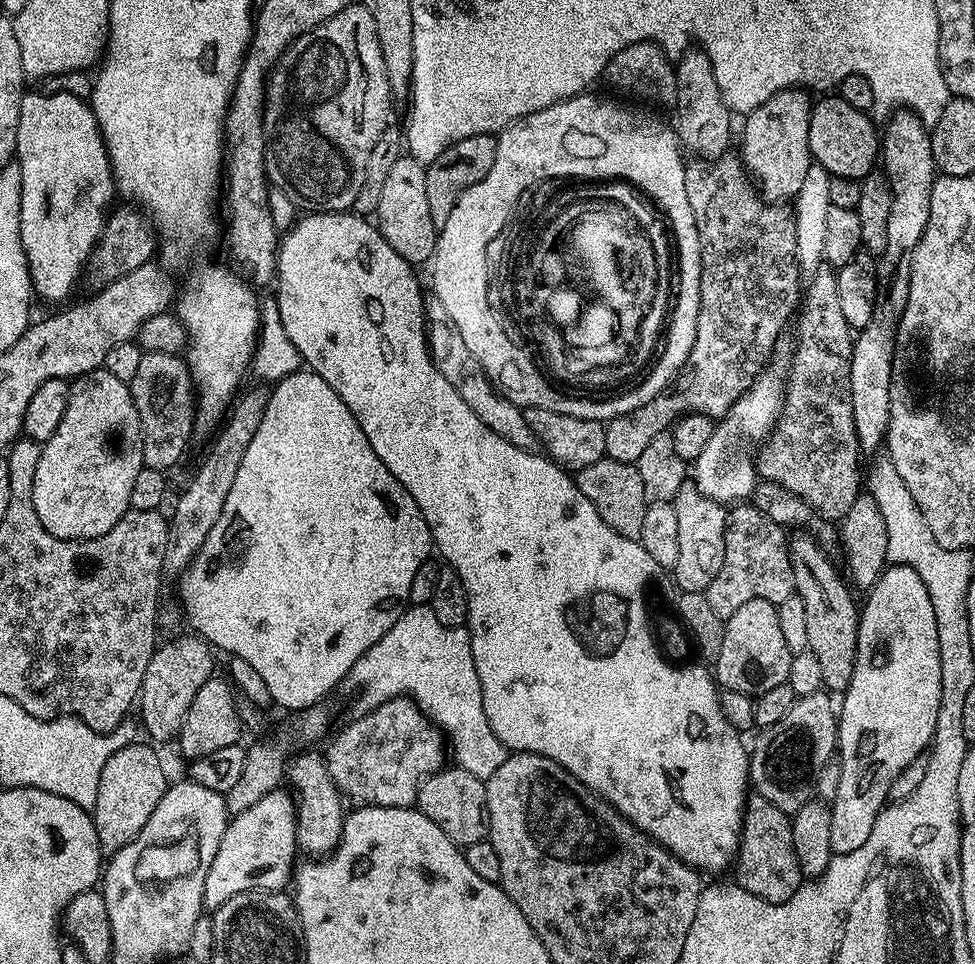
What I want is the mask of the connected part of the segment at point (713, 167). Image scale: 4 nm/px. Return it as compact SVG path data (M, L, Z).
M725 154L715 158L692 158L684 165L686 174L686 198L690 198L690 210L694 210L694 223L698 226L700 235L700 263L704 269L700 275L700 309L698 310L698 326L696 327L694 337L694 346L686 355L684 367L676 373L676 379L669 383L667 388L661 388L657 396L653 396L650 402L638 404L634 410L626 414L616 416L606 424L606 450L605 457L609 460L635 464L638 458L642 458L642 450L654 442L654 438L665 435L684 416L694 414L706 414L713 418L719 418L726 415L730 406L738 402L738 398L746 389L756 383L758 377L765 371L768 359L772 356L772 351L776 348L776 339L784 332L784 327L788 324L788 319L792 316L792 311L796 308L796 303L800 300L800 279L802 273L800 265L796 262L796 217L791 207L785 206L780 202L769 202L760 195L757 185L748 174L748 169L744 167L743 160L736 154Z

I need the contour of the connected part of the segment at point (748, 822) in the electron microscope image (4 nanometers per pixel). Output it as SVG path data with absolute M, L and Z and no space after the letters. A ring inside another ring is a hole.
M752 794L744 805L744 824L740 828L740 848L734 857L735 883L742 890L771 904L786 902L800 889L802 877L798 854L794 854L792 821L789 813L778 810L766 798Z

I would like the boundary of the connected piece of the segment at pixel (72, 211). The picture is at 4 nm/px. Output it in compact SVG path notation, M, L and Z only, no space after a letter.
M25 91L18 124L16 156L22 182L20 237L26 250L32 287L37 297L41 296L56 304L59 300L66 299L85 275L88 260L104 229L105 213L114 204L112 192L117 191L108 148L104 145L104 135L100 133L100 124L92 113L89 101L79 100L69 92Z

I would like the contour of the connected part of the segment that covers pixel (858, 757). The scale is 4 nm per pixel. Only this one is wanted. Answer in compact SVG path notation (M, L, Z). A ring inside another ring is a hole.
M893 564L885 567L884 572L878 578L876 585L867 593L868 601L862 604L858 615L860 625L858 626L858 642L856 643L856 660L852 663L850 674L850 686L842 694L841 702L838 704L838 759L840 762L840 781L838 782L838 794L830 801L832 809L832 846L837 853L858 850L866 838L870 838L870 830L874 830L874 822L878 814L889 803L890 786L914 762L914 758L925 755L926 749L932 743L932 737L936 734L936 723L938 722L938 706L942 702L942 658L938 658L938 622L934 622L934 606L930 602L930 594L926 594L926 586L922 578L910 566L905 564Z

